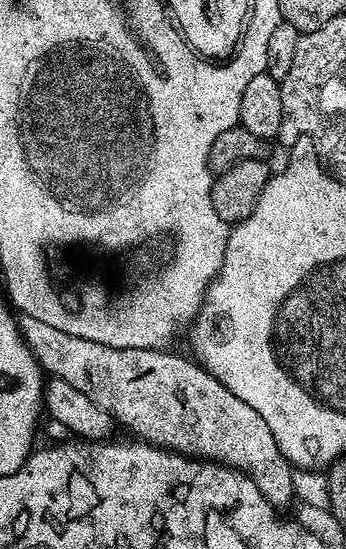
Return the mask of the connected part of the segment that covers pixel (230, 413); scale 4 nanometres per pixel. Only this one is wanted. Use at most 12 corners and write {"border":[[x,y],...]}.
{"border":[[25,314],[25,345],[157,447],[246,472],[294,468],[258,409],[172,349],[114,349]]}

